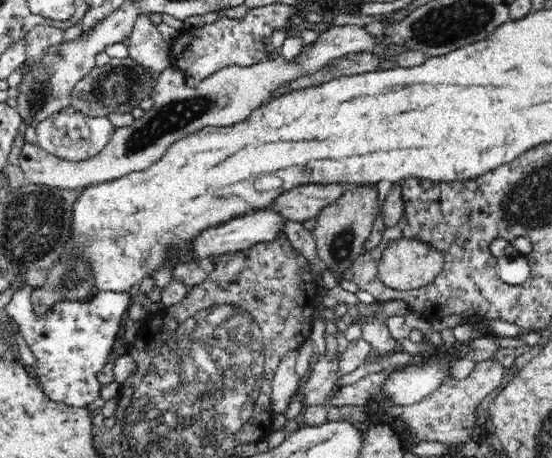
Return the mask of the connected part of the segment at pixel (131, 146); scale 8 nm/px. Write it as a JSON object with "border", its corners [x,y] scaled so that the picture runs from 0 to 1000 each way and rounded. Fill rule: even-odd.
{"border":[[[647,55],[603,57],[603,63],[594,63],[565,94],[553,98],[536,131],[504,124],[457,144],[409,146],[384,159],[377,170],[357,175],[353,190],[339,188],[332,159],[312,138],[284,168],[284,181],[274,199],[274,214],[279,218],[274,240],[263,242],[239,275],[210,279],[197,312],[176,338],[134,354],[109,345],[69,314],[45,310],[34,334],[34,365],[51,397],[125,415],[205,395],[239,373],[259,373],[299,338],[303,323],[322,303],[377,273],[408,277],[444,264],[462,238],[491,221],[498,194],[513,190],[520,177],[563,164],[585,151],[603,129],[629,116],[676,111],[685,103],[685,92],[688,85],[668,76],[659,61]]]}

